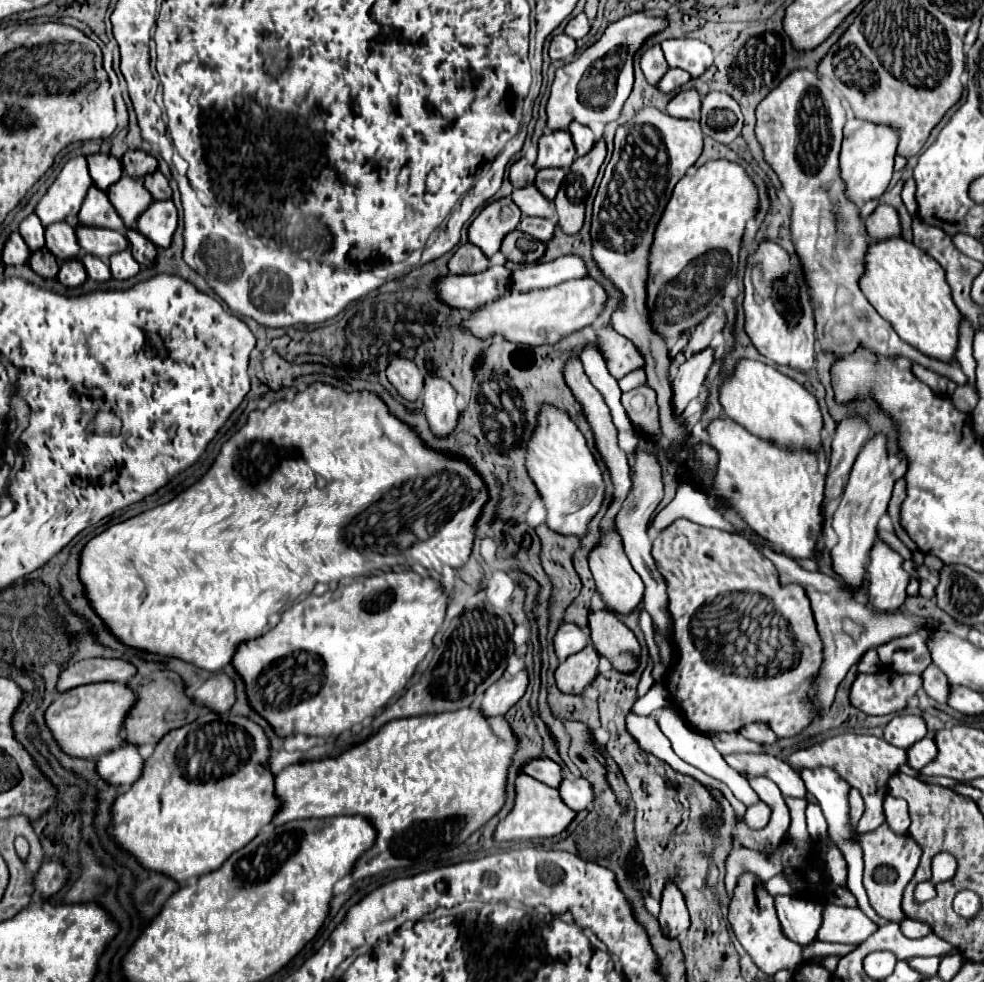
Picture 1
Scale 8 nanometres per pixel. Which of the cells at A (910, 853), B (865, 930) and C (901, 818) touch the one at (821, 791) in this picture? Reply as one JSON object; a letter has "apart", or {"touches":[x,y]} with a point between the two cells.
{"A":{"touches":[864,886]},"B":{"touches":[868,916]},"C":"apart"}

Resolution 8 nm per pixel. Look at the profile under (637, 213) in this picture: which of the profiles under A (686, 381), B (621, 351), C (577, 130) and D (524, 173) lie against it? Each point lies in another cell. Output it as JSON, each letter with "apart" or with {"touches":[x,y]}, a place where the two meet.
{"A":{"touches":[671,395]},"B":{"touches":[630,341]},"C":"apart","D":"apart"}

